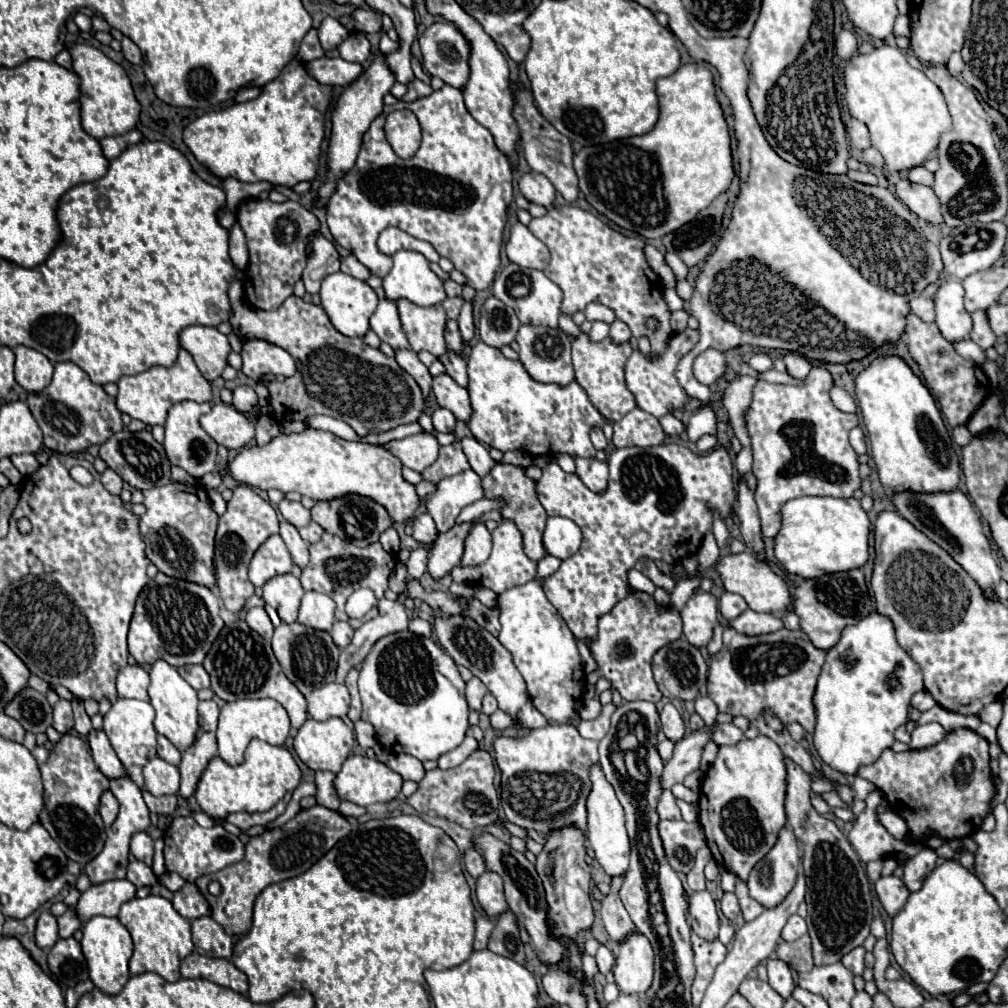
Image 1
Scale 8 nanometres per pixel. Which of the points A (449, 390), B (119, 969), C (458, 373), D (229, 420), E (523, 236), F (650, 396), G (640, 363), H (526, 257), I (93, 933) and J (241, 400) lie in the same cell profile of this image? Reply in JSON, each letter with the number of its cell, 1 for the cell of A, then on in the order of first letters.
{"A":1,"B":2,"C":3,"D":4,"E":5,"F":6,"G":6,"H":5,"I":2,"J":7}

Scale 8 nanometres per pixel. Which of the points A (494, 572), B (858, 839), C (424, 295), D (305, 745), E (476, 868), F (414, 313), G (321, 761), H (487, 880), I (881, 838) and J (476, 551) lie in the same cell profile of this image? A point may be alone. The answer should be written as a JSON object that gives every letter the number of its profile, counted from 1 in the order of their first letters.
{"A":1,"B":2,"C":3,"D":4,"E":5,"F":6,"G":4,"H":7,"I":2,"J":8}

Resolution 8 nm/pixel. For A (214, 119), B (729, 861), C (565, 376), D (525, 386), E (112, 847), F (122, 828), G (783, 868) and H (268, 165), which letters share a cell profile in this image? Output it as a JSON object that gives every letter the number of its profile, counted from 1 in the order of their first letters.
{"A":1,"B":2,"C":3,"D":4,"E":5,"F":5,"G":6,"H":1}

